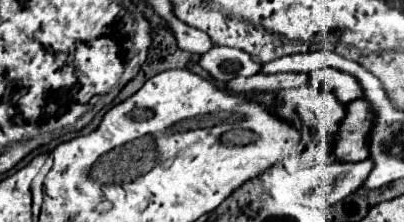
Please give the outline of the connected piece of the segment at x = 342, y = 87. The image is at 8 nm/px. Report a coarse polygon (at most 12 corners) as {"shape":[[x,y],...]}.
{"shape":[[337,69],[311,73],[311,85],[333,87],[345,105],[363,97],[359,81]]}

